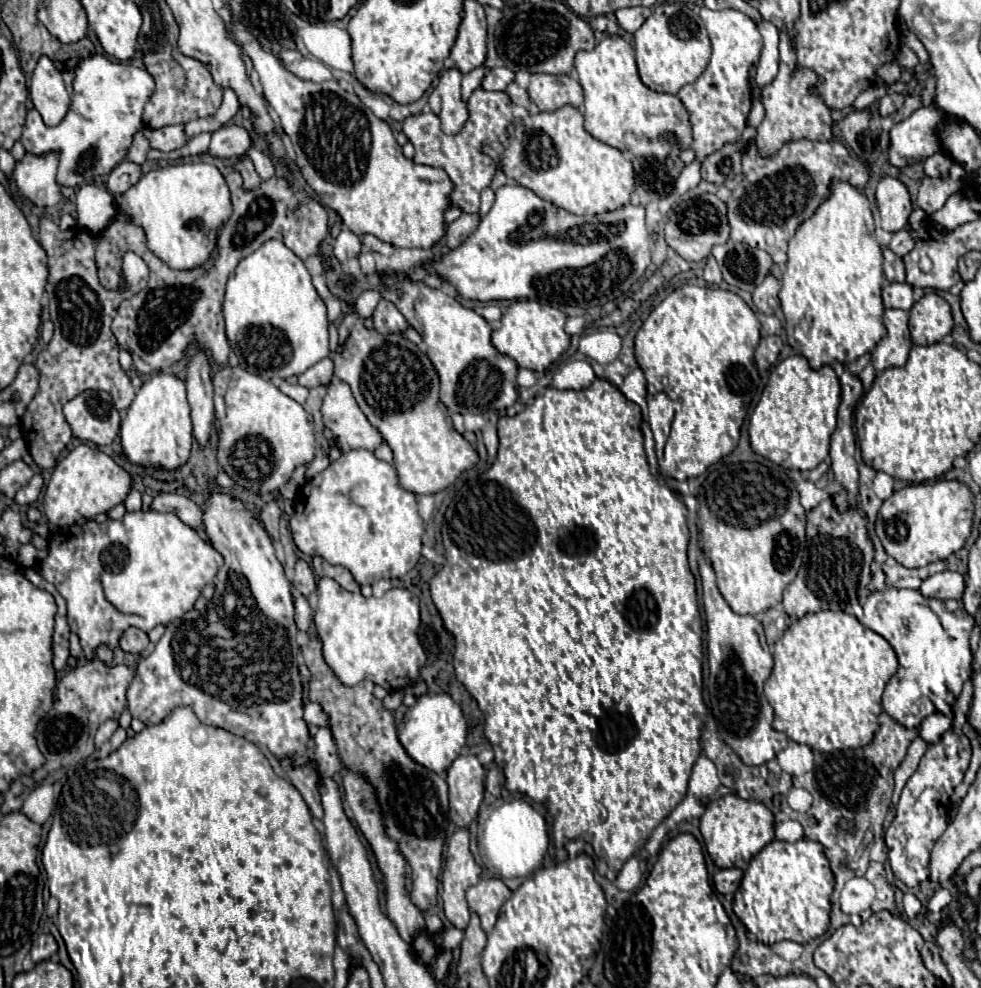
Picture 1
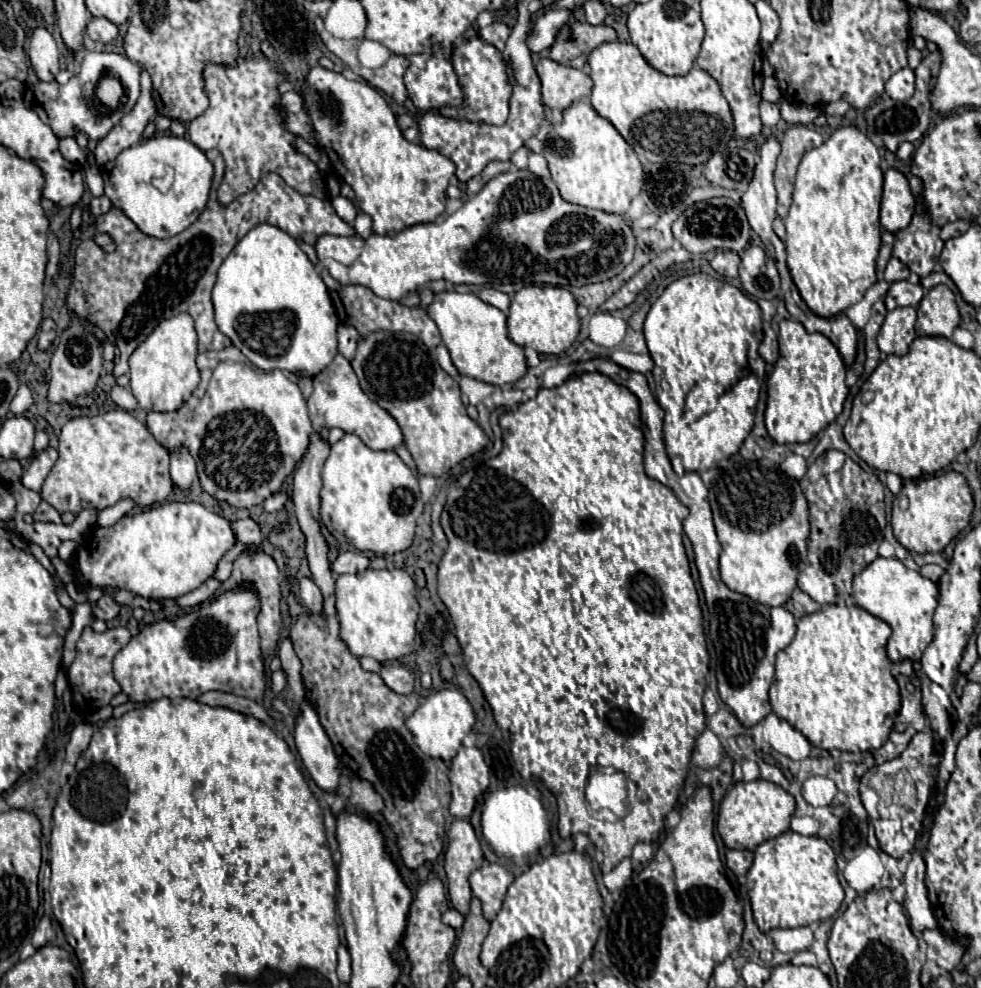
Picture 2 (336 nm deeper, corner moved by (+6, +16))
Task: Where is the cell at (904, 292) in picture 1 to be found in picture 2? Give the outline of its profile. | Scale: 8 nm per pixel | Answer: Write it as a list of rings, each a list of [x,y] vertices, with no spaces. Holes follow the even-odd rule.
[[[907,280],[893,282],[887,296],[885,296],[885,306],[887,310],[899,308],[899,306],[913,306],[917,308],[919,300],[923,298],[923,288],[921,284],[911,284]]]

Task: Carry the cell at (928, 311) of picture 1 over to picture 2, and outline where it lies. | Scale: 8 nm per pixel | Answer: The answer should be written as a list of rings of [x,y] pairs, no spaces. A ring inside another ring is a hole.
[[[945,284],[933,286],[917,306],[917,336],[945,336],[951,338],[959,326],[959,312],[955,296]]]

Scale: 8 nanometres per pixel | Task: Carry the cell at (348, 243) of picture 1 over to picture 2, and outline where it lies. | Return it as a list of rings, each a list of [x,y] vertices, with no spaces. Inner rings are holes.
[[[337,196],[337,198],[331,200],[331,204],[333,204],[333,208],[335,208],[335,212],[339,214],[341,220],[345,220],[347,224],[353,224],[357,212],[355,212],[355,206],[353,206],[351,200],[347,200],[347,198],[343,198],[343,196]]]

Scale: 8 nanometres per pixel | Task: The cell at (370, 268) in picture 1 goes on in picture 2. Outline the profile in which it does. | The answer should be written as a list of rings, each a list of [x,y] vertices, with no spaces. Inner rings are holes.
[[[357,214],[355,222],[353,222],[353,228],[355,228],[357,236],[367,238],[371,234],[371,218],[367,214]]]

